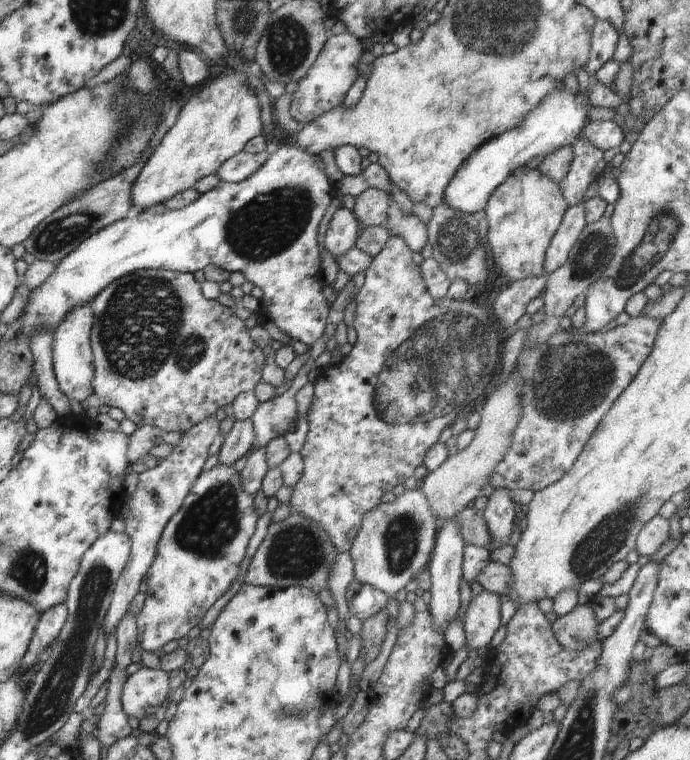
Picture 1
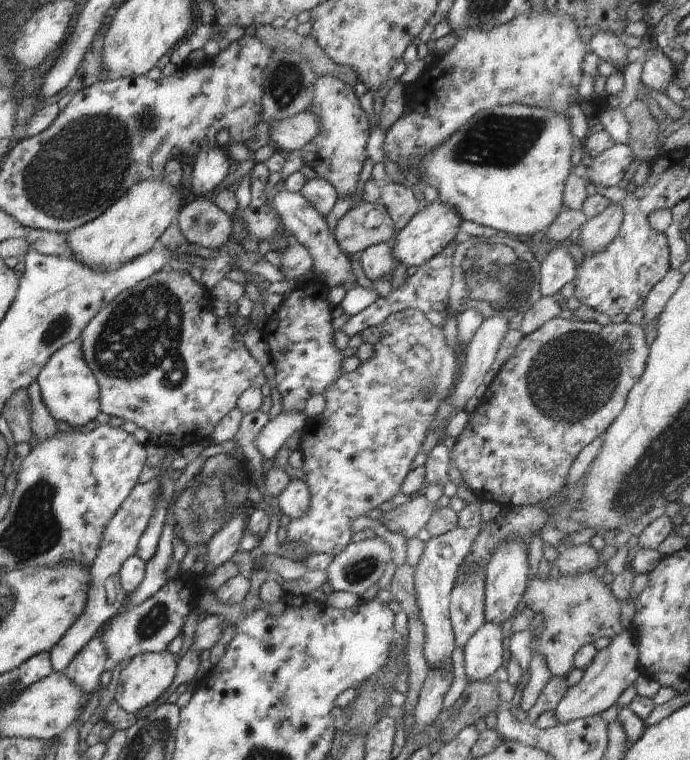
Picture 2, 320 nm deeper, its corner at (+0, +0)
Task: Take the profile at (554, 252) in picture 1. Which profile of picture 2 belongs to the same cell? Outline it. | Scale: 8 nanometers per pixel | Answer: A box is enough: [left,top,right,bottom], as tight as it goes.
[540,247,576,297]

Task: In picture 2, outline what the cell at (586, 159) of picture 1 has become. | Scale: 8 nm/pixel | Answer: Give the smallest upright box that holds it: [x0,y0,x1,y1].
[586,143,635,191]

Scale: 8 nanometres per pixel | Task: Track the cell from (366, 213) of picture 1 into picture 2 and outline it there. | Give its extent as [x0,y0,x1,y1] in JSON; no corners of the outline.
[333,201,395,259]

